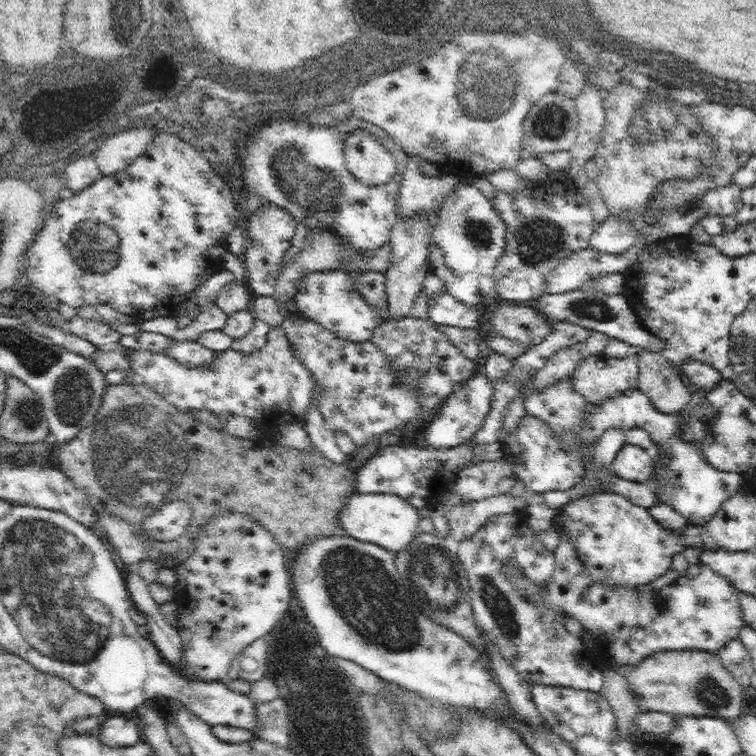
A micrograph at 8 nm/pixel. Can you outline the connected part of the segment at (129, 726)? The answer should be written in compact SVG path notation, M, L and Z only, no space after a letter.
M124 716L102 717L99 739L110 747L130 747L139 742L140 728L134 720Z

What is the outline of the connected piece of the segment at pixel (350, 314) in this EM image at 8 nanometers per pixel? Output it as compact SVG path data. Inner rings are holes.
M330 269L305 274L298 283L293 298L298 312L340 338L352 342L370 341L374 328L392 318L388 310L382 313L382 310L372 307L364 299L356 286L358 274L356 270L350 269Z

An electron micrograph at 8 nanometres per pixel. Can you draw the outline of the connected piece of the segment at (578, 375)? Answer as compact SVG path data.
M638 350L626 358L614 358L605 352L584 358L570 374L574 389L589 404L598 405L638 389Z

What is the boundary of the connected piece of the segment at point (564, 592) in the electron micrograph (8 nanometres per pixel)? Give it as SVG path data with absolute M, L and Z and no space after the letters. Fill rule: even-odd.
M568 533L559 536L559 543L554 553L555 570L544 593L542 587L530 583L515 566L504 564L504 573L529 602L543 602L558 612L562 618L566 616L576 618L584 626L584 630L594 634L596 643L606 646L612 660L616 660L620 666L636 666L654 653L668 652L668 650L704 650L718 655L720 648L724 648L730 639L736 639L745 626L737 588L726 575L713 571L704 563L689 564L678 581L660 590L646 590L641 594L638 587L605 586L592 579L590 571L580 563L574 541L570 539Z

